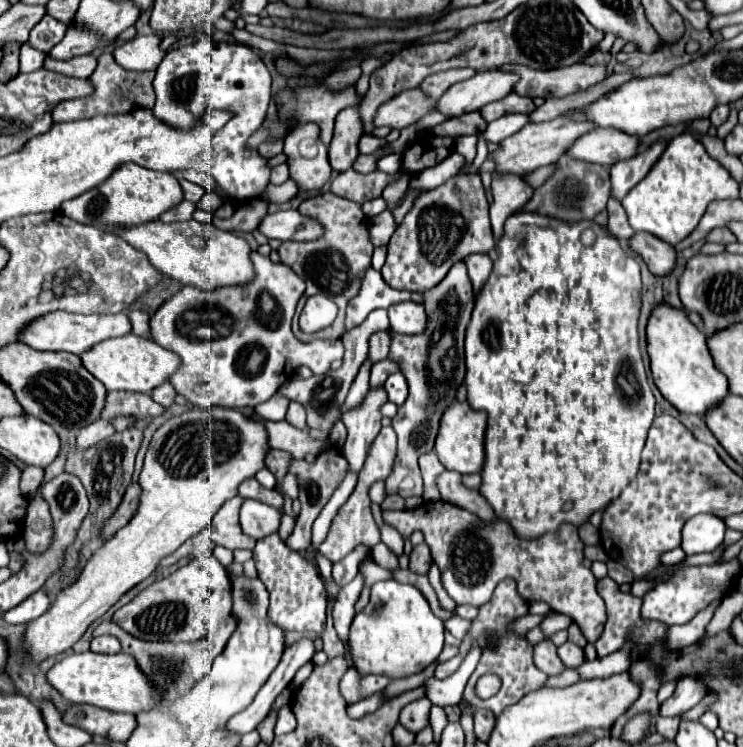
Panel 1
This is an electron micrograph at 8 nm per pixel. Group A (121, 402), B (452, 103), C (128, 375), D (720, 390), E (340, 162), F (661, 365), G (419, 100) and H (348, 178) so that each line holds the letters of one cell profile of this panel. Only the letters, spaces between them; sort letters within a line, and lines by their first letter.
A
B
C
D F
E
G
H

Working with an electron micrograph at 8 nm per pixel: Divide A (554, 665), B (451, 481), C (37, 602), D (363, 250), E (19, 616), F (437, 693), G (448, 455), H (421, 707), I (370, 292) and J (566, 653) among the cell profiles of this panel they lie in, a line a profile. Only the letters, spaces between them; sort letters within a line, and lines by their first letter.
A
B
C E
D
F
G
H
I
J

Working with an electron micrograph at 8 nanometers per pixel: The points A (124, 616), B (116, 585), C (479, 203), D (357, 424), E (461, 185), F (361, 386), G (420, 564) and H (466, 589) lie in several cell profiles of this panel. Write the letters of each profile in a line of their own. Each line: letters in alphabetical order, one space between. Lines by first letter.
A
B
C E
D
F
G
H

